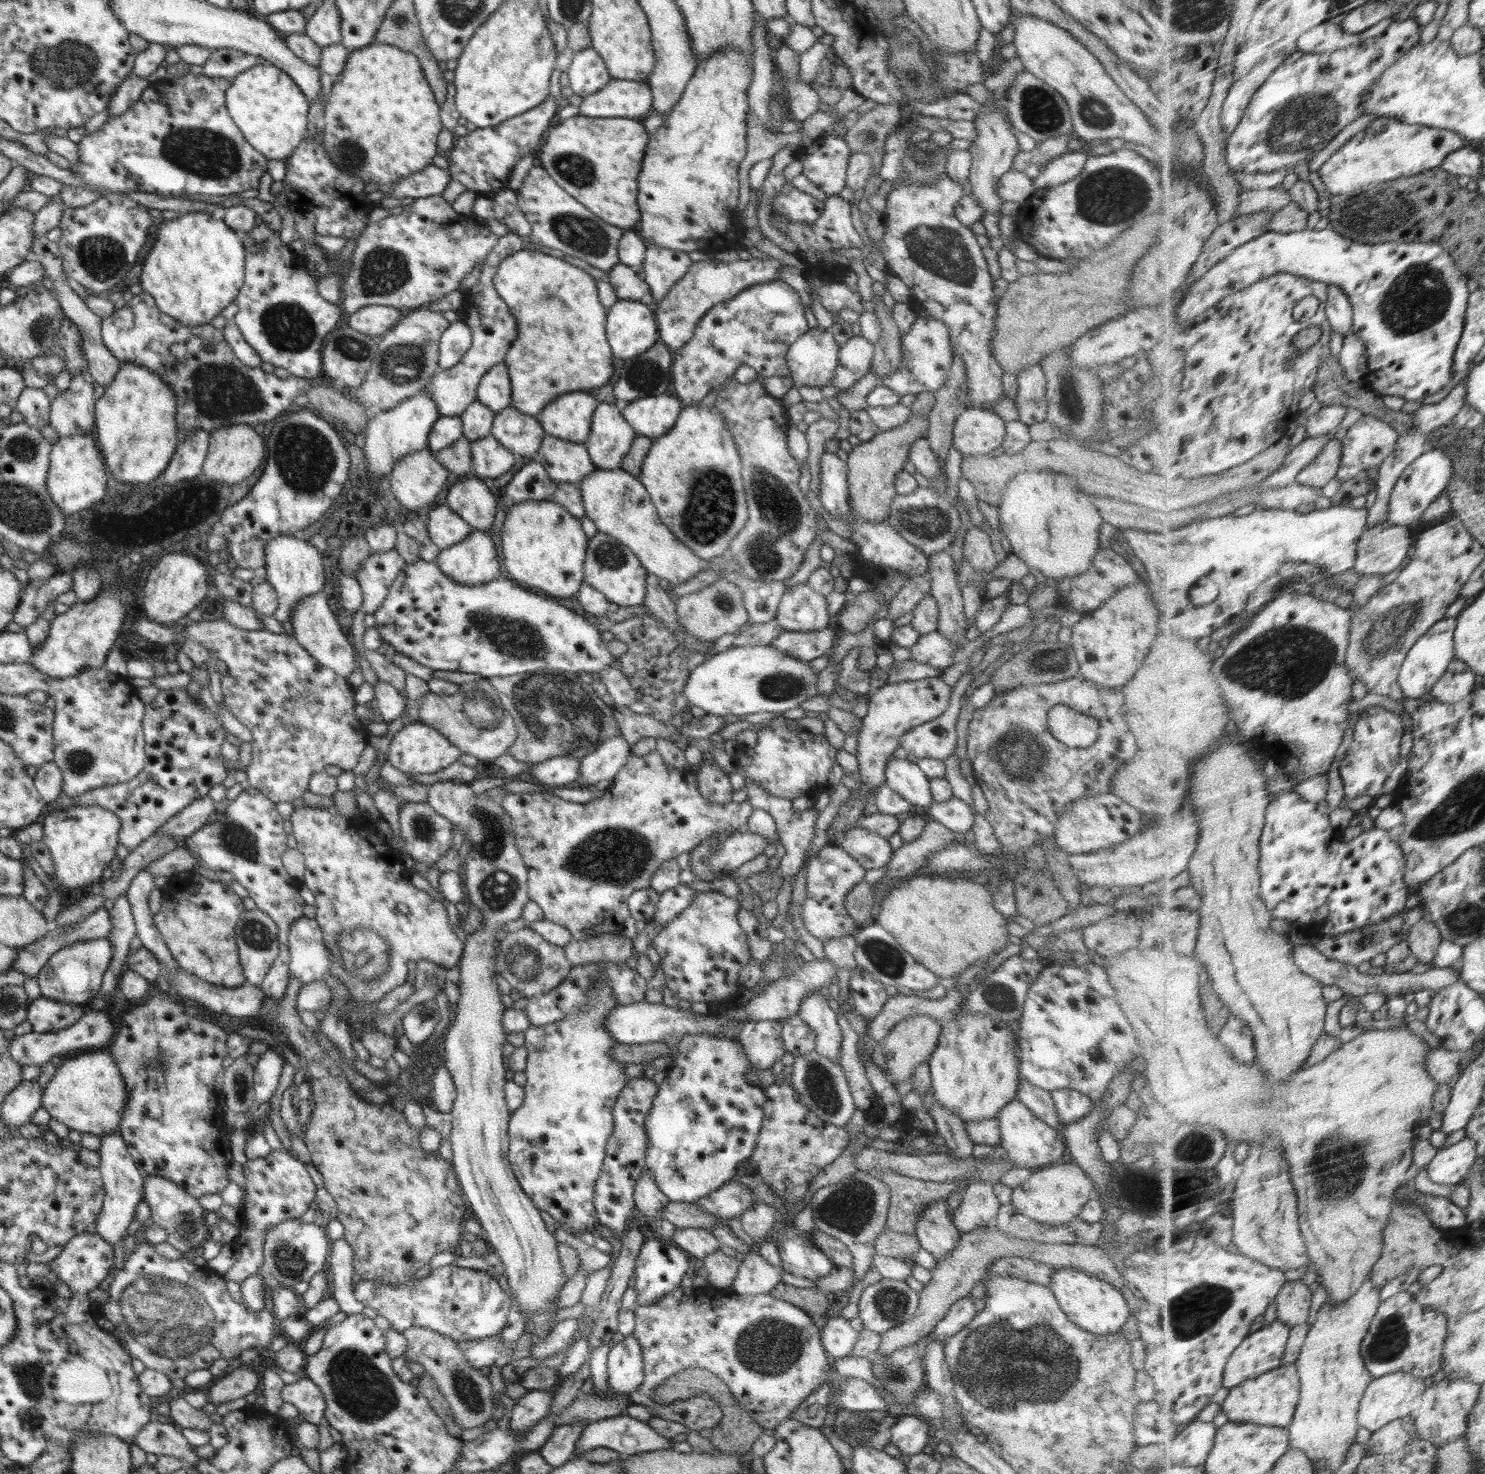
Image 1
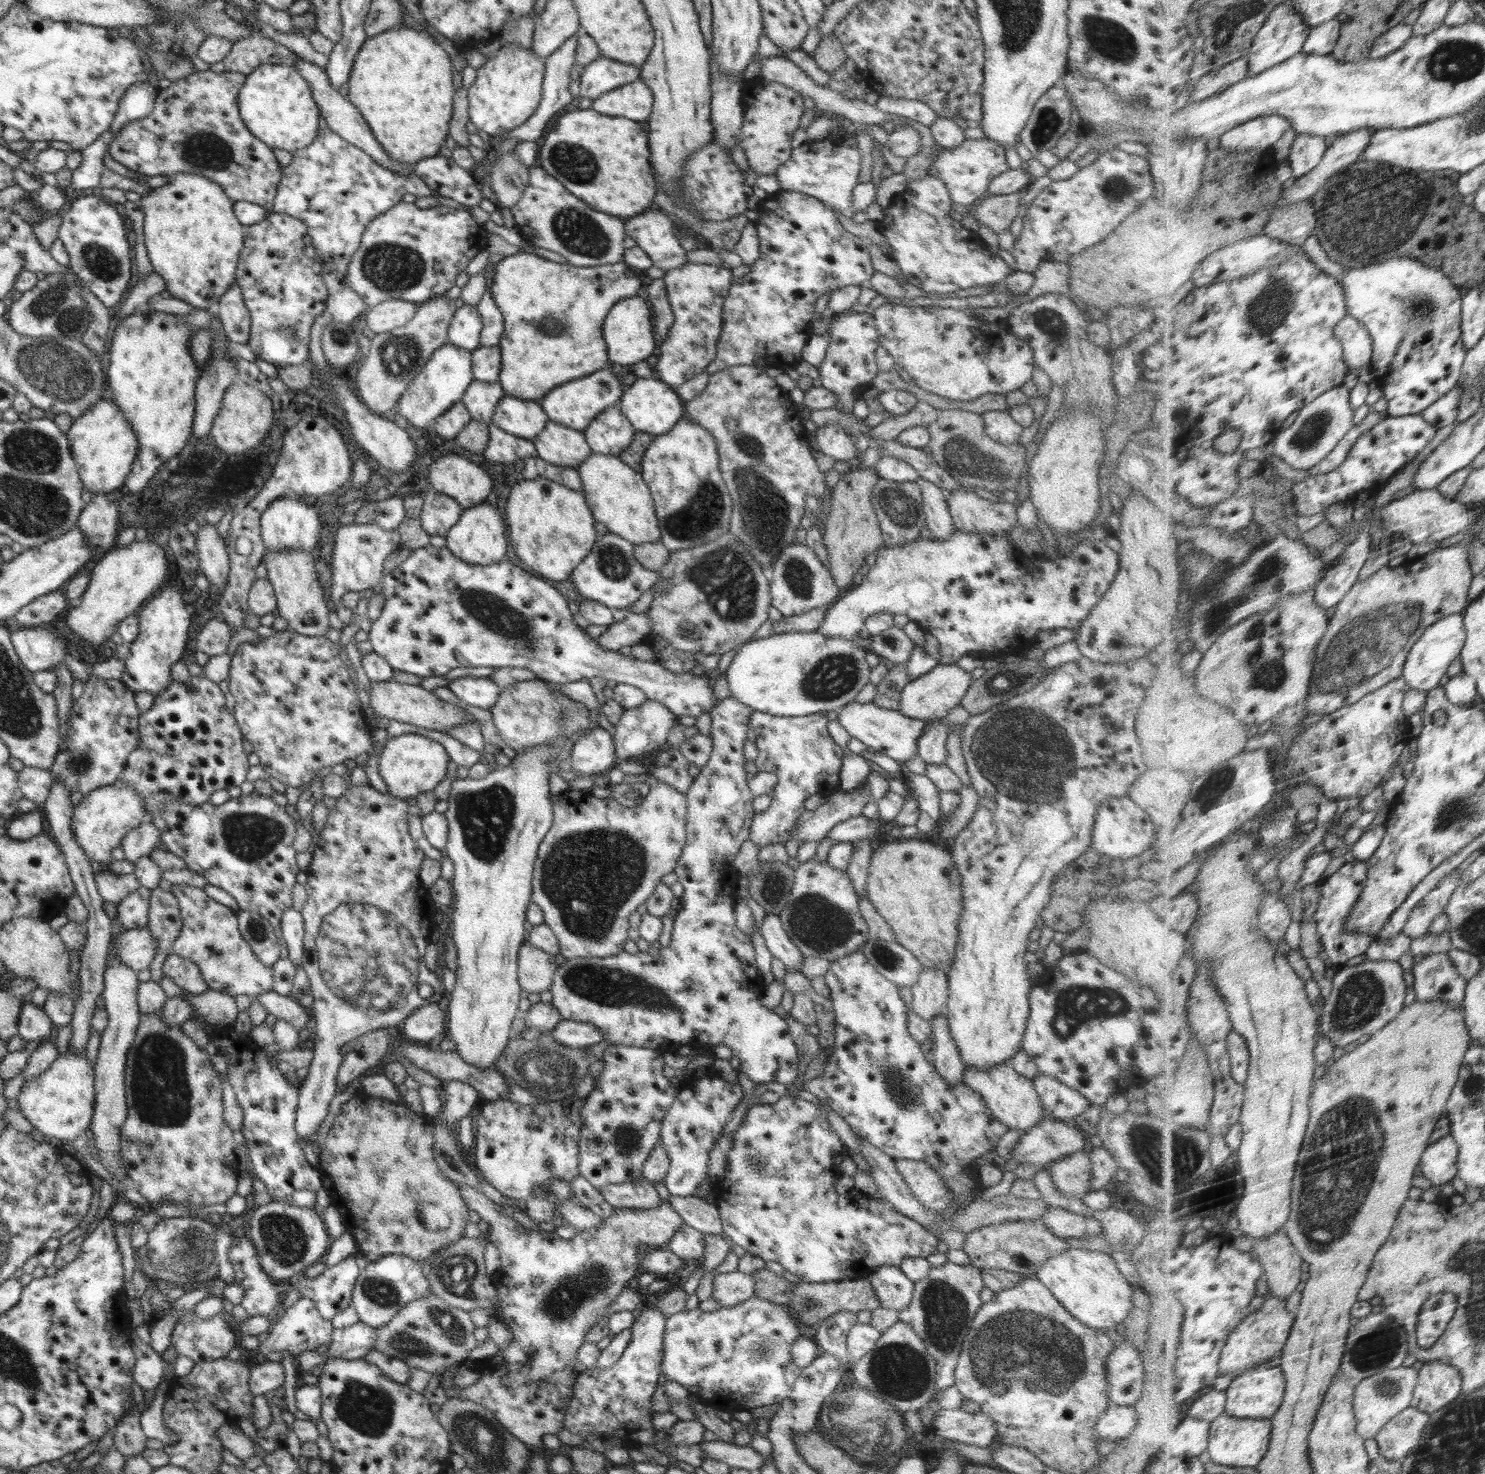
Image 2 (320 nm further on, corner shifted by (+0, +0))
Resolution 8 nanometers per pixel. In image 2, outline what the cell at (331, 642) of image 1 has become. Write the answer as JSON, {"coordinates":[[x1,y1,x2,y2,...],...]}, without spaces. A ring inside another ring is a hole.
{"coordinates":[[266,552,262,562,268,569,265,578,272,584,278,614,287,620,289,628,304,636,324,637,330,628,328,609,332,605,324,599,313,556,306,552]]}

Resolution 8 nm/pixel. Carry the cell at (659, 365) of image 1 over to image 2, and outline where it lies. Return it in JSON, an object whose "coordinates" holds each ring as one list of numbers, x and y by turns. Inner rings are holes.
{"coordinates":[[652,279,647,288,650,306,656,316,657,338,664,338,674,325,674,314,667,297,667,290,663,279]]}

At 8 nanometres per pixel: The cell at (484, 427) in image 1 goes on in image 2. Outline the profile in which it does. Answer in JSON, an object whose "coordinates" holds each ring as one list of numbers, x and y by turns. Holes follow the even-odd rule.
{"coordinates":[[474,379,466,389,461,401,466,405,472,421,489,425,496,405,505,395,499,382,484,382]]}

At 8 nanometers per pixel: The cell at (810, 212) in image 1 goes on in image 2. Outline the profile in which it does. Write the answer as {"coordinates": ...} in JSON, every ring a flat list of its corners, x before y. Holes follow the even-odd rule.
{"coordinates":[[780,191,779,193,768,194,768,196,763,200,760,200,758,204,759,205,756,208,758,211,758,218,754,223,757,228,757,235,760,243,760,258,751,264,750,272,741,278,734,279,731,282,728,294,723,300,723,327,720,336,718,337,717,353,711,364,709,364,707,368,703,370,704,373,709,372,710,375,717,373,719,370,740,365,755,366,773,373,784,372,785,368,788,367,796,367,801,360,802,349,804,346,806,346,808,339,814,334,811,321,816,313,814,311,816,299,820,298,822,294,829,294,828,292,836,290,841,286,861,286,862,284,866,284,875,273,871,256,869,255,869,250,867,249,867,241,846,231,846,229,840,225,838,219,834,215,834,211,831,211,830,208,825,207,824,203,820,202,817,198,808,196,807,194,802,194,800,192]]}

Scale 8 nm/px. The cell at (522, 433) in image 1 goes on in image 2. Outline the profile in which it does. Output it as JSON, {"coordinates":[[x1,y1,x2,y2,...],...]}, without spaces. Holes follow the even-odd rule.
{"coordinates":[[504,395,496,405,491,422,514,436,531,440,536,438,549,421,537,401]]}

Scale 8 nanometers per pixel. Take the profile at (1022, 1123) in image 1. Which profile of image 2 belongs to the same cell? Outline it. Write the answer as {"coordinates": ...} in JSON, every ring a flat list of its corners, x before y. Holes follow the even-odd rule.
{"coordinates":[[1010,1063,1000,1064,1000,1066,992,1066,988,1070,972,1070,966,1068,964,1072,964,1085,974,1089,984,1099,985,1105,991,1110,991,1113,1003,1125,1008,1127,1008,1130,1016,1130,1019,1133,1025,1133,1030,1130,1035,1124,1042,1121,1044,1116,1047,1115,1044,1110,1040,1097,1033,1086,1033,1082,1028,1078,1022,1078]]}

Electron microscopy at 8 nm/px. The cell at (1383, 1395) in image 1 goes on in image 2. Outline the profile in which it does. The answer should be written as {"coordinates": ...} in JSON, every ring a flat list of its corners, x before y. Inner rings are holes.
{"coordinates":[[1412,1366,1386,1369,1374,1377,1364,1379,1355,1394,1355,1411,1359,1419,1358,1431,1365,1439,1376,1438,1393,1419,1413,1406,1416,1387,1420,1384,1419,1370]]}

